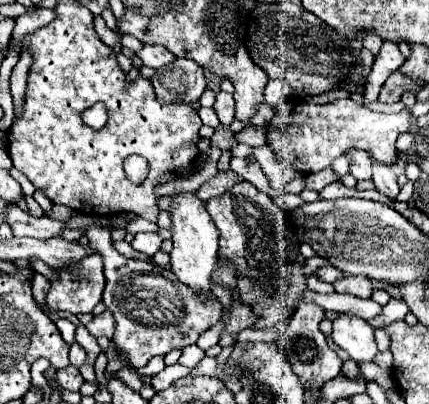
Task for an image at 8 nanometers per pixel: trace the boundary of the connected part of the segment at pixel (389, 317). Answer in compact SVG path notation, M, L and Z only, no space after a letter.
M390 299L386 303L386 307L382 309L382 313L374 319L370 319L368 323L374 327L374 329L384 329L386 325L394 323L394 321L402 321L406 315L408 315L408 305L404 303L404 299Z

